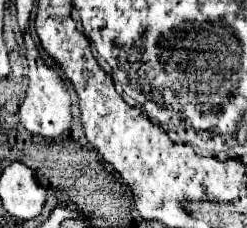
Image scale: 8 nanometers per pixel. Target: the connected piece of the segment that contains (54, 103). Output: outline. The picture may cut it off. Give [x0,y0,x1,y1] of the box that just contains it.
[19,50,71,138]

